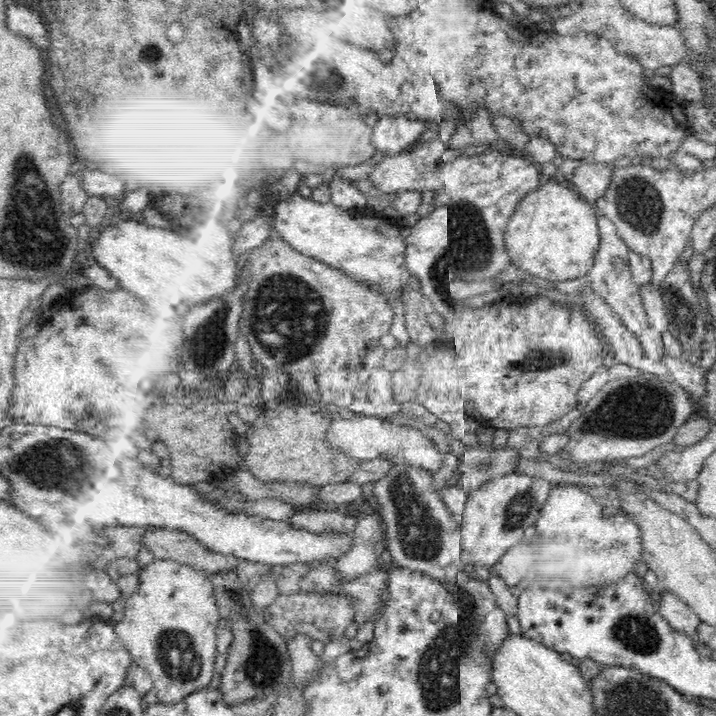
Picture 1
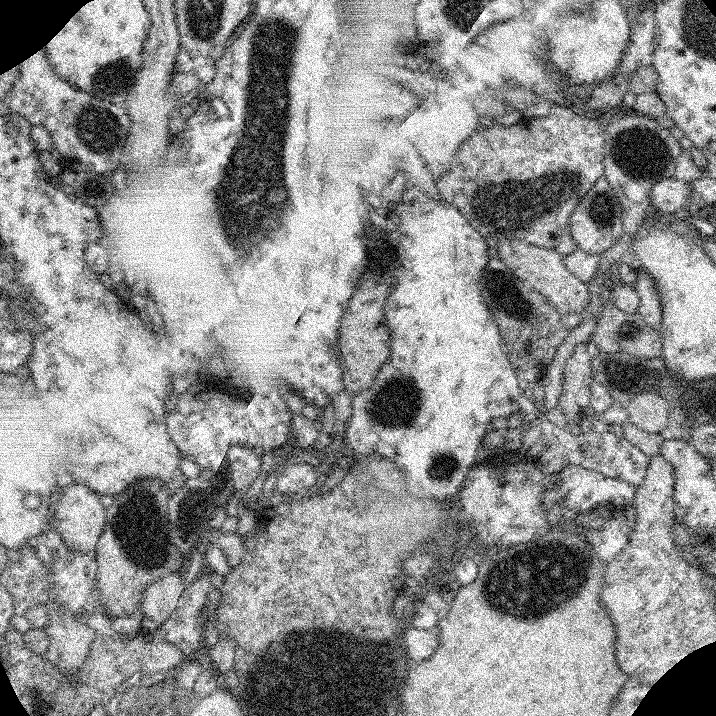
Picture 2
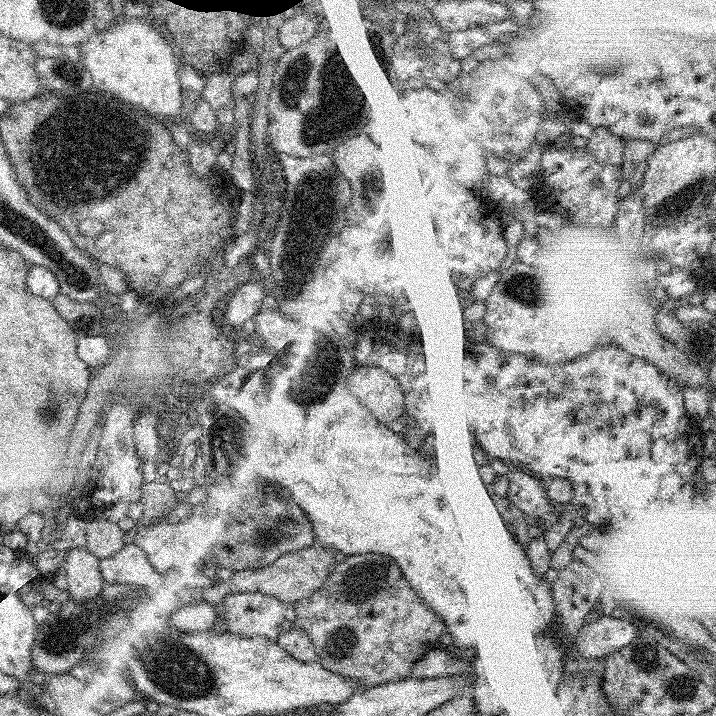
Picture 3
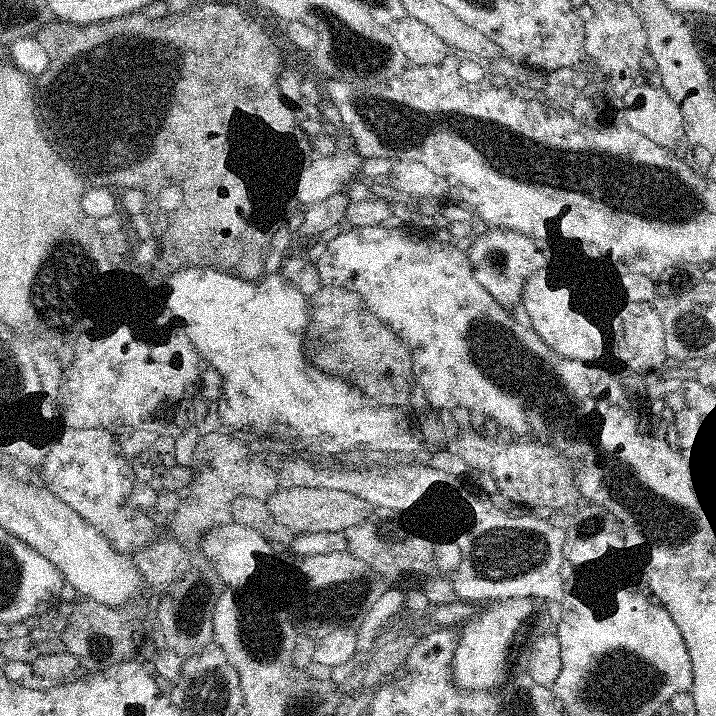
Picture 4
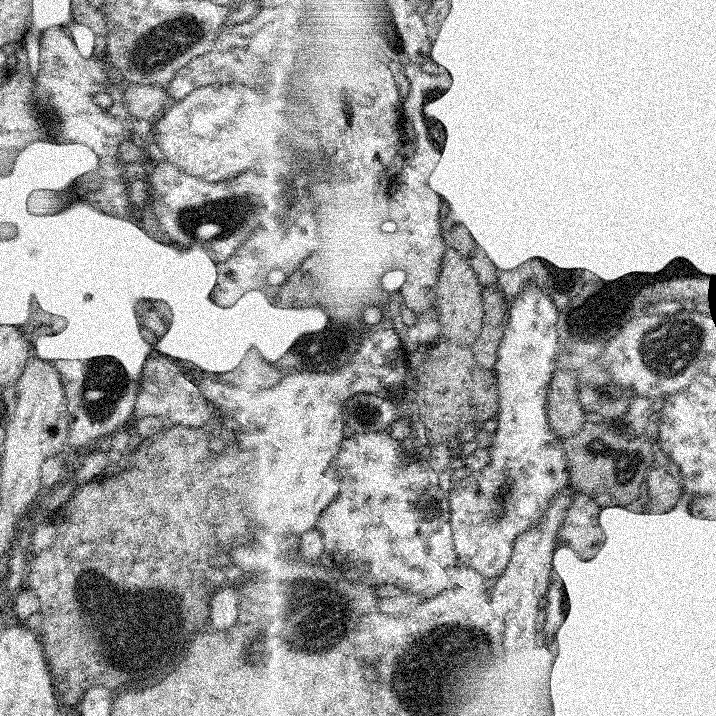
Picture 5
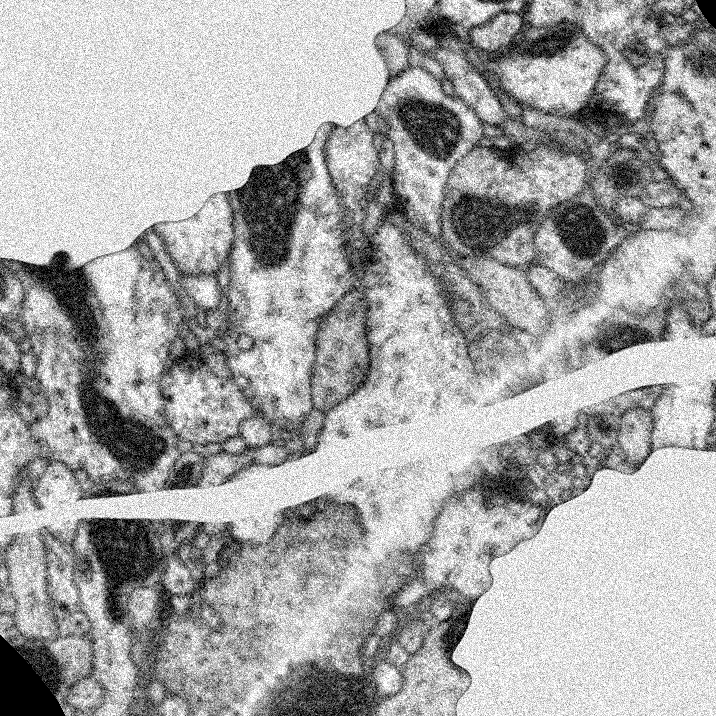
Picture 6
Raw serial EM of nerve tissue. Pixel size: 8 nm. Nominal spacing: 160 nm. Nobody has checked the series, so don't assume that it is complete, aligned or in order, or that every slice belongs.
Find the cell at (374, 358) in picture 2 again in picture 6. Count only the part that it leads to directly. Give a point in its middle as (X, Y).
(342, 359)

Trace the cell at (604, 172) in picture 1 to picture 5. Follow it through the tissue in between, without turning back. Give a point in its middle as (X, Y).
(146, 101)

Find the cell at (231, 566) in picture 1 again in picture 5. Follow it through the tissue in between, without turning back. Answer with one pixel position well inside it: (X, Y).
(565, 415)

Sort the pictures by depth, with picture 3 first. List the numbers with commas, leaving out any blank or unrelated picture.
3, 2, 6, 4, 5, 1

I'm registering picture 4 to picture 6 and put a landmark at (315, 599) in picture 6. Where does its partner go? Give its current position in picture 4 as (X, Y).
(212, 204)

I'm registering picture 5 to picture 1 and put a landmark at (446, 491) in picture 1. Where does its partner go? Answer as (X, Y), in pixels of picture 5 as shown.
(434, 154)

